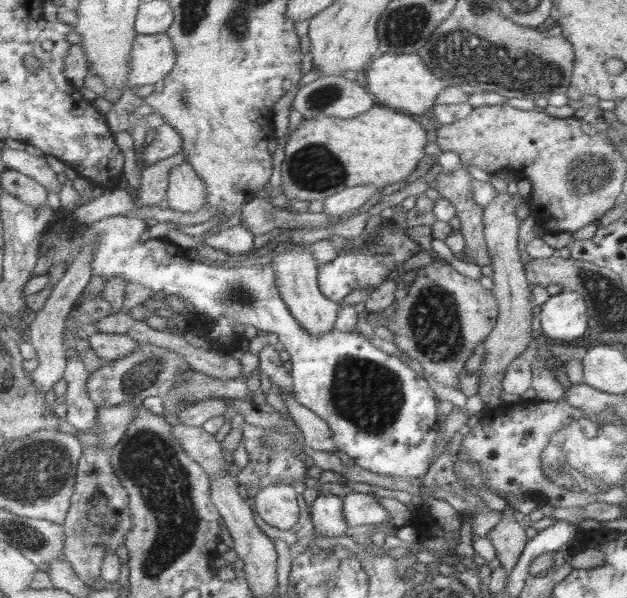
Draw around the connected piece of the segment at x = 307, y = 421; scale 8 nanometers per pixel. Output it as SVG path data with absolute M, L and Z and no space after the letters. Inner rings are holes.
M282 388L280 392L284 396L285 404L291 416L303 431L304 442L307 446L326 452L338 450L336 436L330 423L305 404L302 404L297 397L291 395L285 388Z

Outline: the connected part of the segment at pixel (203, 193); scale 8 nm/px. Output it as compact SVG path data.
M191 163L180 164L178 168L174 168L170 181L172 184L168 201L174 211L195 215L196 212L207 208L210 198L208 183Z

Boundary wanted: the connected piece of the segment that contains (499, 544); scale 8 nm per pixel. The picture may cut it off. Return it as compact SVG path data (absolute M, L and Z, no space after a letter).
M508 505L507 510L504 511L503 521L488 536L498 558L510 572L518 566L530 540L526 532L527 528L516 520L514 511L516 508Z

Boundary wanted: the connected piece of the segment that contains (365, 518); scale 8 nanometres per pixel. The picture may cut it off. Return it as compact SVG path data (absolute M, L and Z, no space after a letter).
M350 493L345 496L345 514L350 526L362 526L382 522L392 523L390 512L384 508L374 493Z

